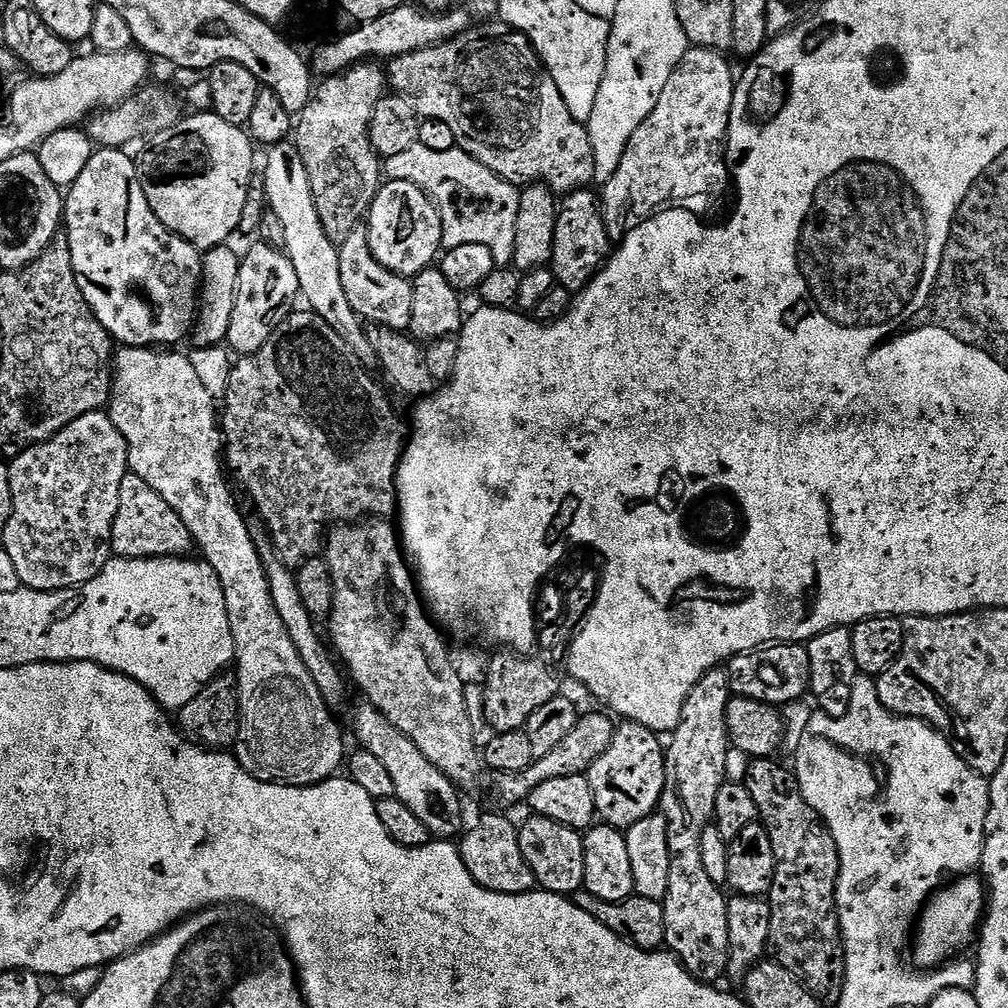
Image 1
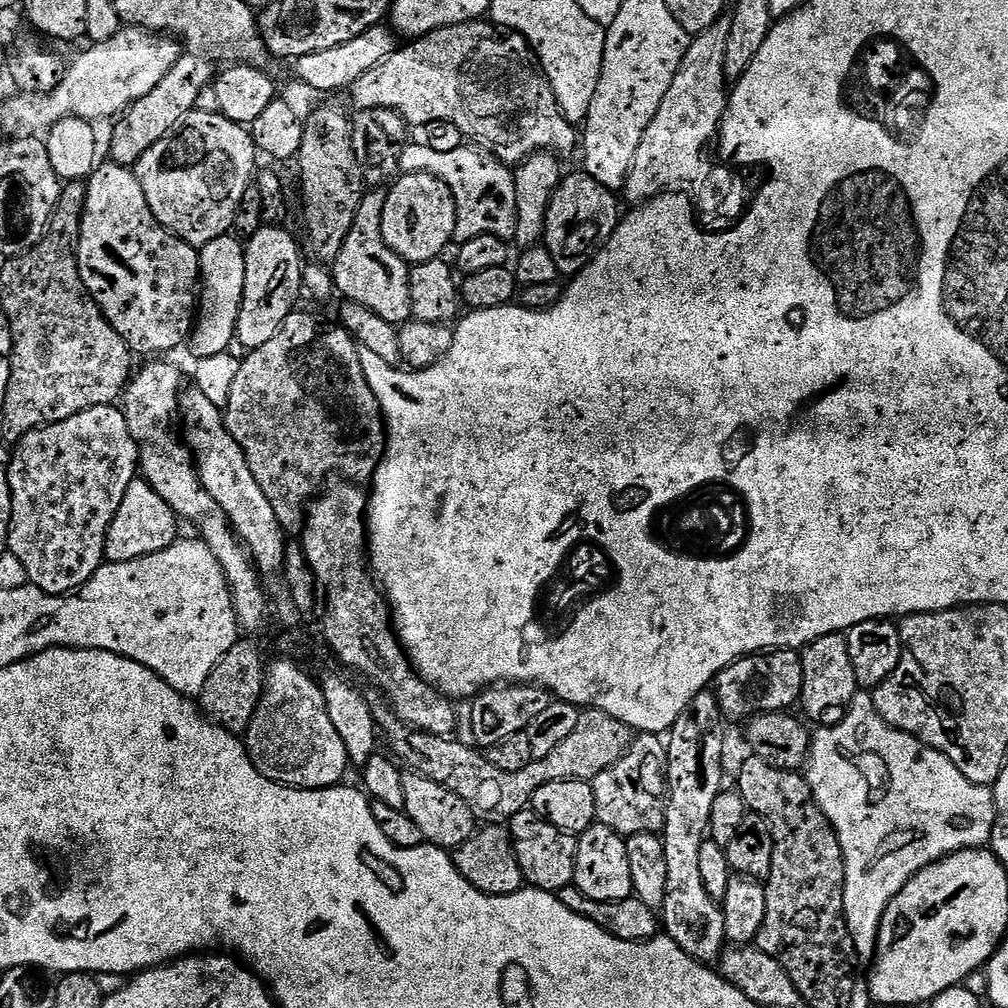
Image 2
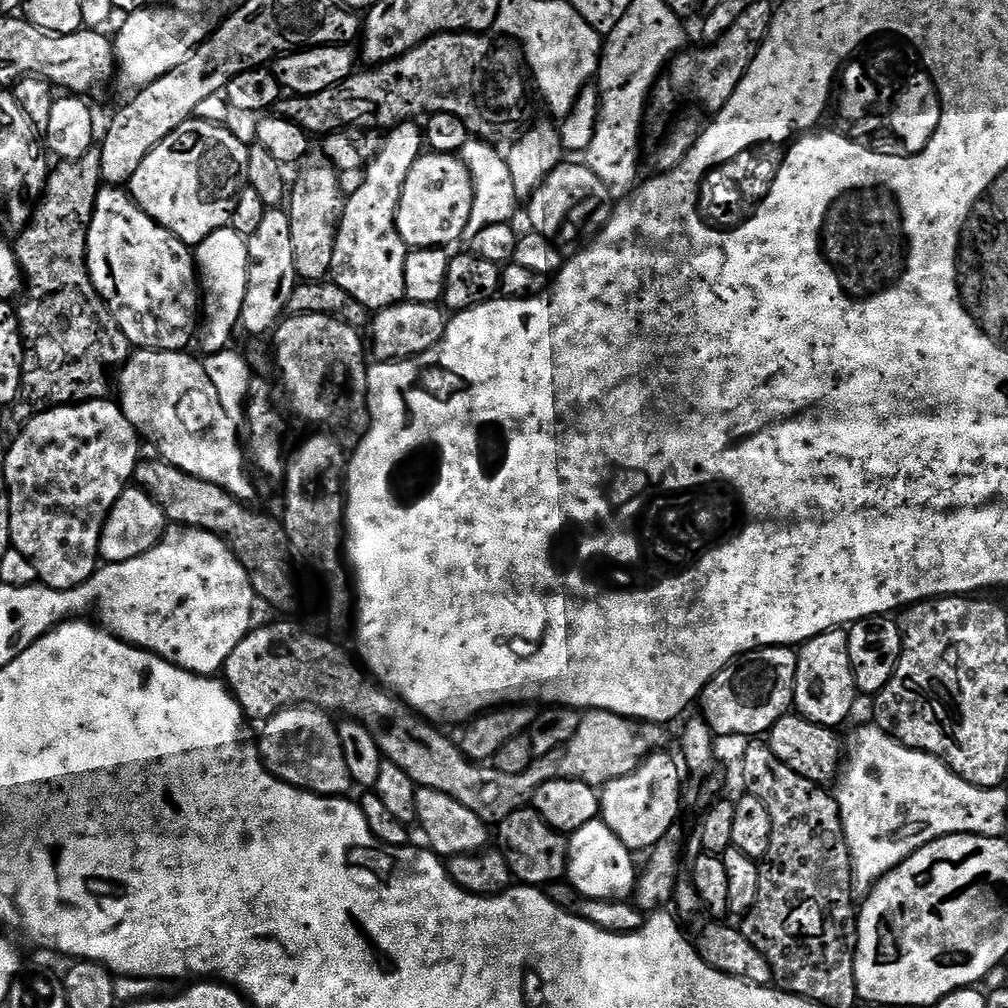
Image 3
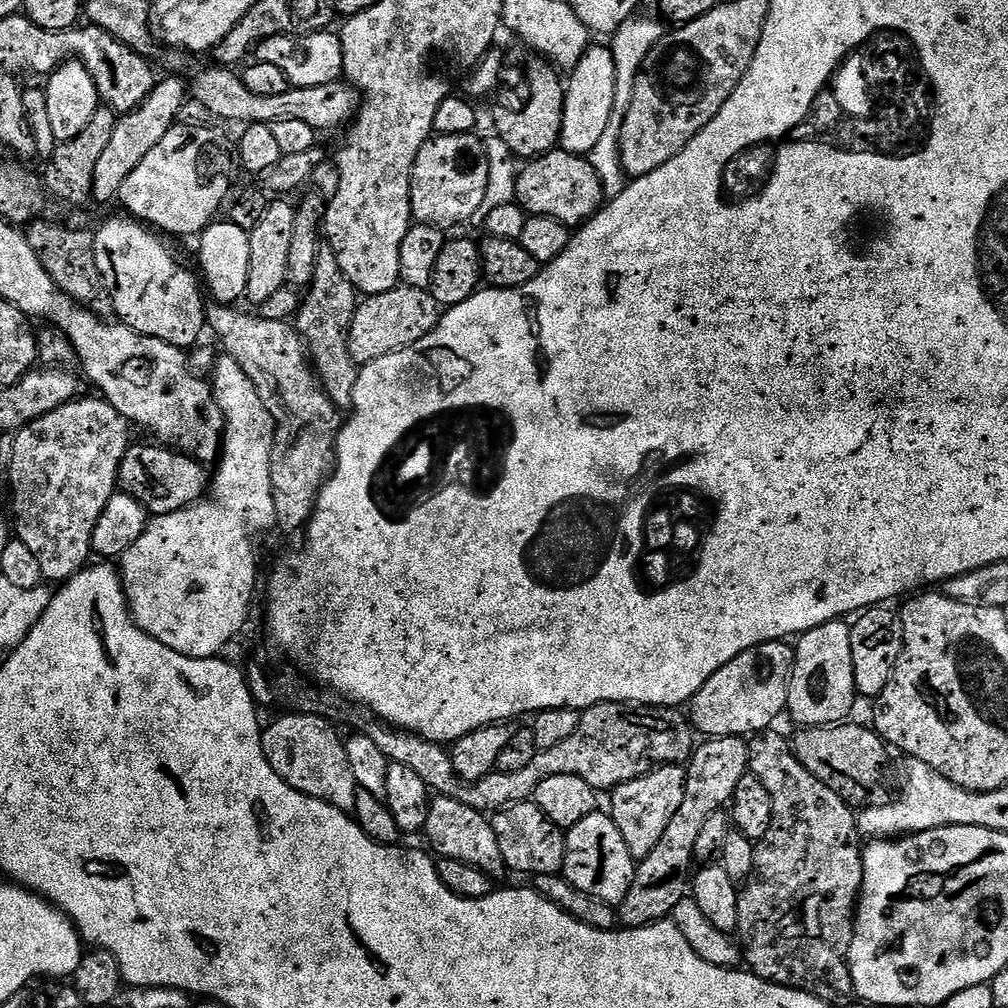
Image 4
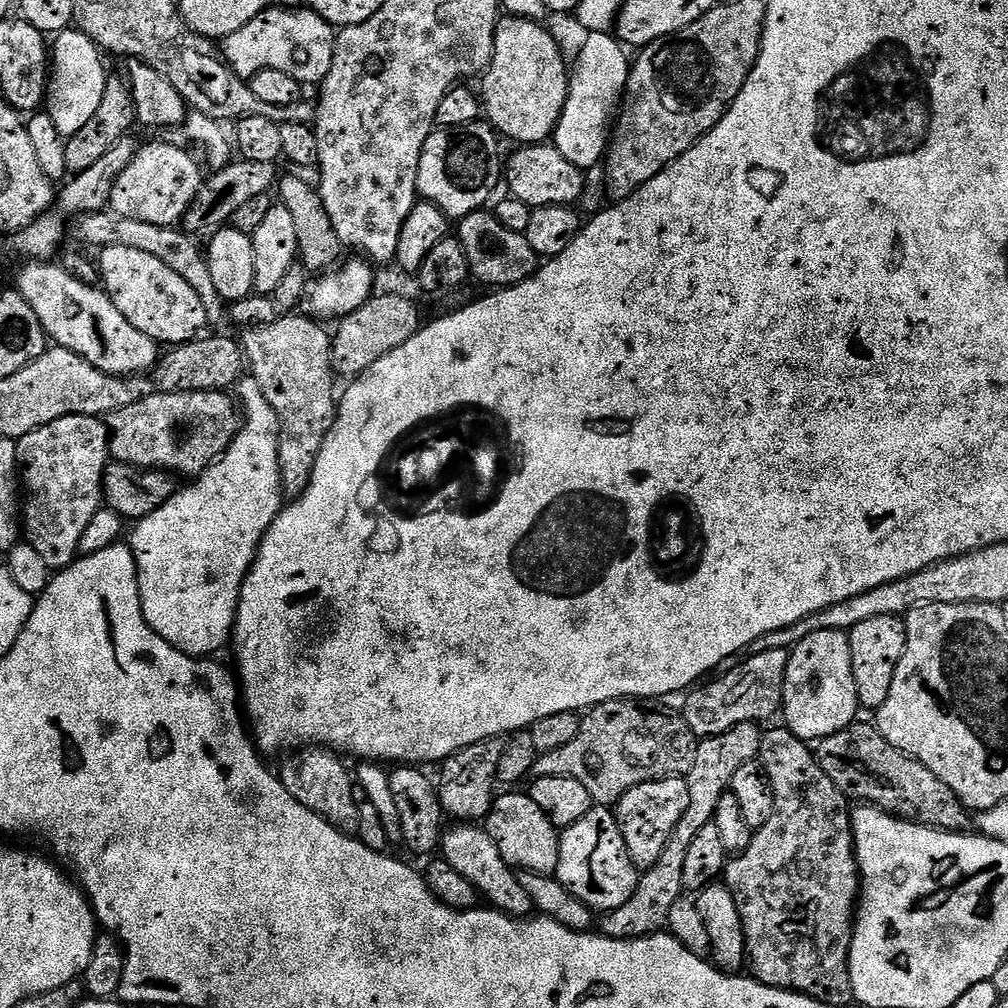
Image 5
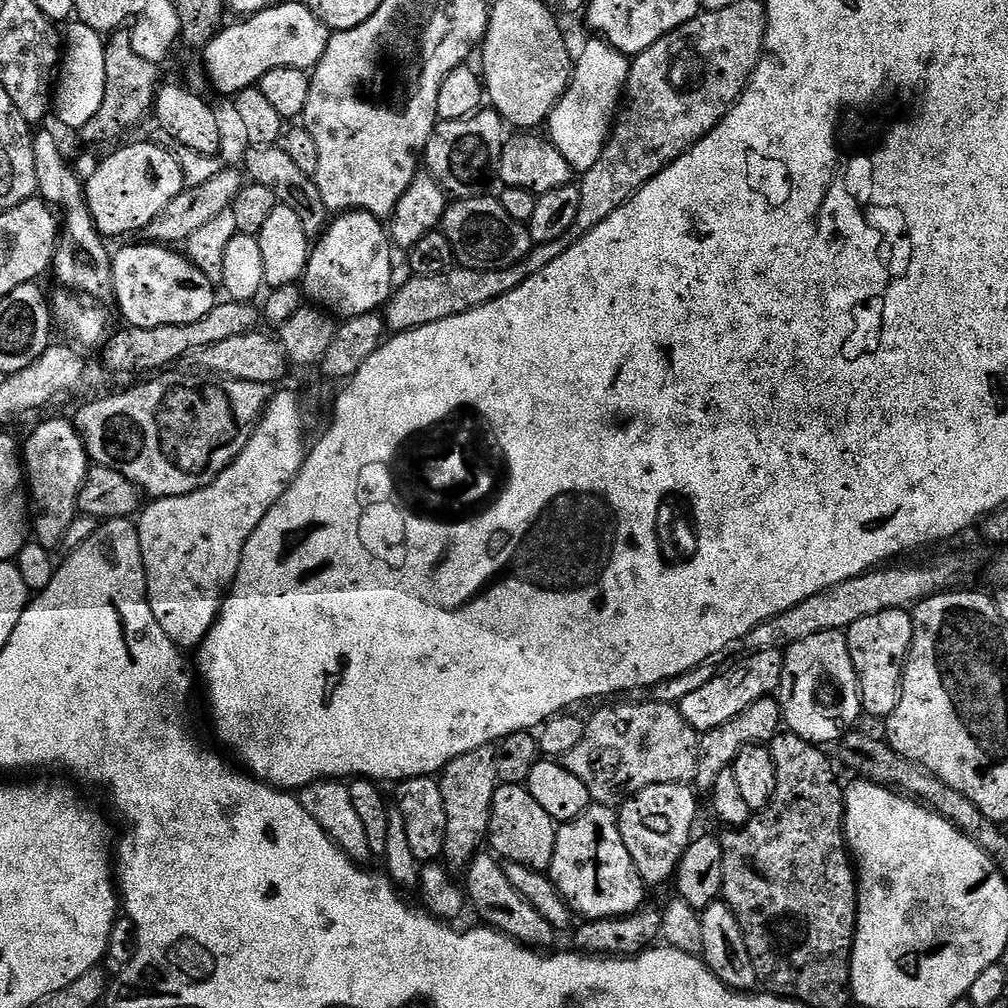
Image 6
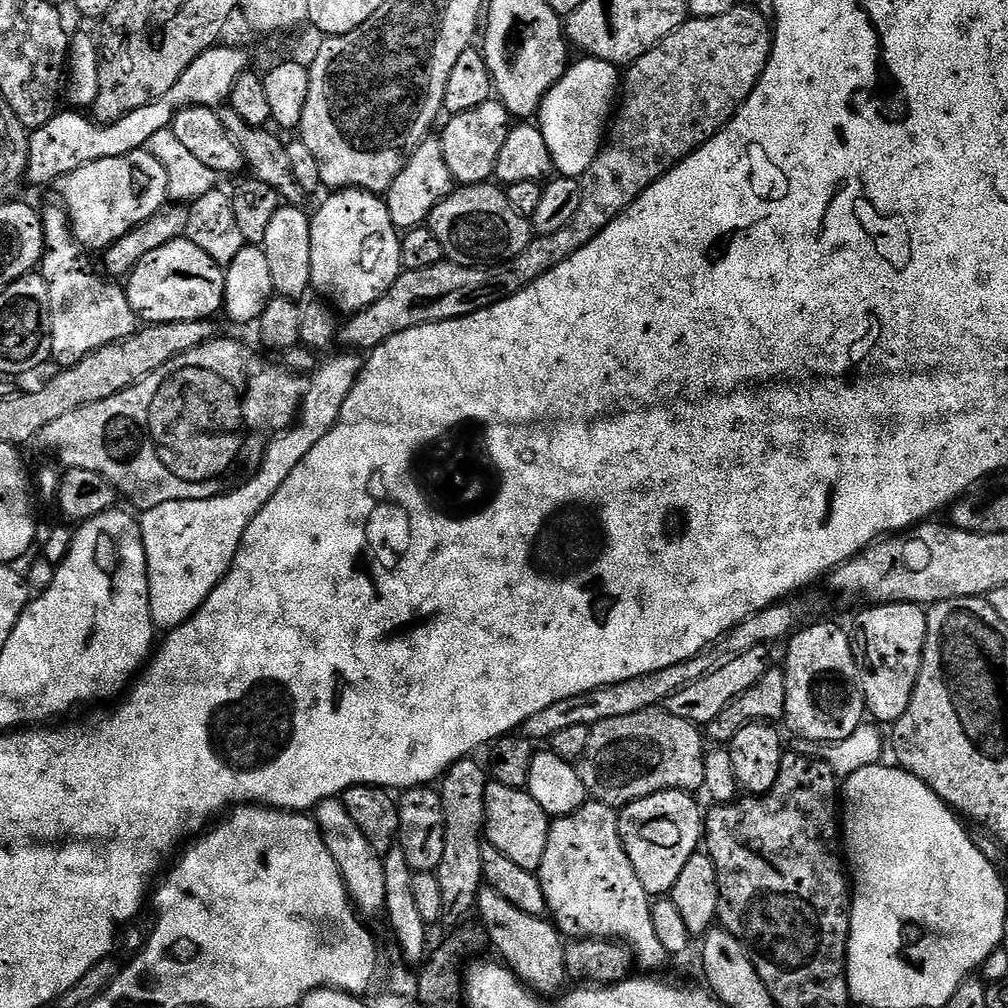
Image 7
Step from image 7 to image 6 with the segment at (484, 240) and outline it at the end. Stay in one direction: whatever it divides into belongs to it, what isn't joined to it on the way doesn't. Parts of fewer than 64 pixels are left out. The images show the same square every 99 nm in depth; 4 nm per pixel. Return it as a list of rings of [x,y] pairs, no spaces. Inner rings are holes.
[[[491,194],[453,199],[444,215],[442,230],[456,255],[455,263],[462,268],[473,268],[483,272],[513,268],[515,264],[527,258],[528,251],[534,246],[528,233],[528,225],[514,222],[514,218],[510,218],[510,214],[502,210],[499,199]]]

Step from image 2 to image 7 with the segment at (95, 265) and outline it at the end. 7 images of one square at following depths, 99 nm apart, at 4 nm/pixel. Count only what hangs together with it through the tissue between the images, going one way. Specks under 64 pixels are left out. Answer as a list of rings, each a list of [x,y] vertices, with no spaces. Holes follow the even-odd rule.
[[[181,238],[174,242],[166,242],[166,246],[158,246],[158,250],[150,250],[150,254],[146,254],[146,258],[142,258],[142,262],[138,262],[138,266],[134,266],[134,270],[126,278],[126,291],[128,301],[134,310],[137,321],[149,324],[169,324],[170,322],[186,322],[187,320],[206,320],[215,317],[215,312],[218,313],[224,306],[224,274],[225,269],[216,264],[204,250],[200,250],[194,242]]]

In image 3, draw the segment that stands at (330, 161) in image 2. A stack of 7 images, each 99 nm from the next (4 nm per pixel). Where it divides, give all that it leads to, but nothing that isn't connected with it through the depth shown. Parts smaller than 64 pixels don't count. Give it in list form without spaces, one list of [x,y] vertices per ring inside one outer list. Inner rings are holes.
[[[307,164],[299,169],[300,177],[293,184],[291,181],[290,191],[286,196],[290,239],[294,246],[294,270],[301,281],[327,280],[334,262],[336,235],[344,213],[346,188],[344,192],[343,186],[340,185],[341,173],[331,164]]]

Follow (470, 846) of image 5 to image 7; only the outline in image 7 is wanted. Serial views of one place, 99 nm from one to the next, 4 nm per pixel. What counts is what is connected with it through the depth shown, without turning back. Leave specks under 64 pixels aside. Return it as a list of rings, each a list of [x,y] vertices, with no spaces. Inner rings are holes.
[[[487,886],[481,888],[474,912],[475,915],[480,915],[478,920],[488,936],[489,945],[494,952],[496,948],[497,954],[501,956],[497,957],[522,983],[537,994],[556,994],[565,987],[564,980],[569,979],[564,957],[566,937],[551,919],[522,914],[522,910],[502,898],[498,890]]]

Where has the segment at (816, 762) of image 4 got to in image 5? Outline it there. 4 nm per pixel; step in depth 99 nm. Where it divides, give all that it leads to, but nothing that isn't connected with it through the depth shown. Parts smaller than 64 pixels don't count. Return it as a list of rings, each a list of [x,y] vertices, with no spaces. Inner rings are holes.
[[[853,722],[838,734],[830,734],[815,745],[816,761],[830,774],[830,782],[840,793],[856,802],[881,808],[892,816],[939,828],[946,832],[963,833],[970,824],[970,812],[964,803],[922,762],[911,760],[902,750],[890,746],[877,730],[875,723]]]

